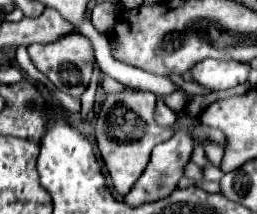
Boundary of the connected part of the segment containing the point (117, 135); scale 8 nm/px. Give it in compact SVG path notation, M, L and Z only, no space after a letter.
M131 90L131 92L119 92L119 94L107 94L101 102L99 116L95 120L95 140L101 152L101 158L111 174L115 192L119 196L125 196L131 186L137 182L137 178L143 174L149 154L153 146L169 140L173 136L171 128L159 128L153 120L157 96L153 92L143 90Z

